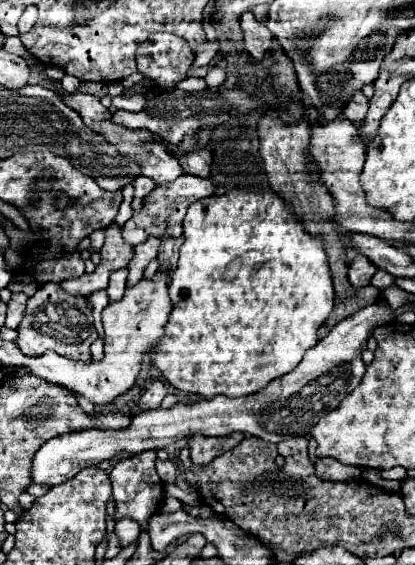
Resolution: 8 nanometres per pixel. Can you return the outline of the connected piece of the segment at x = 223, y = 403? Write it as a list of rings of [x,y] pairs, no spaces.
[[[367,306],[353,316],[347,316],[339,324],[331,328],[331,332],[317,342],[317,346],[309,348],[297,368],[277,380],[271,380],[265,388],[249,396],[213,396],[209,400],[199,400],[195,404],[175,404],[173,408],[157,408],[145,410],[133,416],[131,424],[123,430],[83,430],[73,434],[63,434],[47,440],[33,456],[31,480],[33,484],[55,486],[65,480],[71,480],[85,466],[95,466],[101,460],[111,460],[121,452],[139,454],[145,450],[159,450],[177,440],[189,438],[193,434],[203,436],[225,436],[229,432],[245,432],[251,436],[259,436],[267,442],[281,442],[289,436],[305,436],[313,424],[327,412],[337,408],[341,400],[353,392],[363,374],[365,364],[361,360],[361,352],[367,348],[367,338],[375,326],[395,320],[395,314],[387,306]]]

